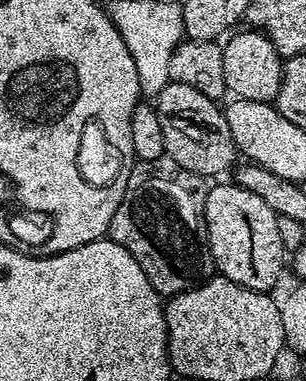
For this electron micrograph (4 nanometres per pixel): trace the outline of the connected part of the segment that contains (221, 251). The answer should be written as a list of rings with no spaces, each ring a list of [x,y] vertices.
[[[235,182],[229,184],[213,183],[208,190],[208,197],[204,203],[204,221],[208,231],[208,245],[216,263],[219,275],[227,280],[238,282],[255,292],[271,293],[272,287],[280,280],[280,271],[286,268],[286,253],[282,246],[282,238],[278,238],[278,222],[276,213],[250,190]]]

